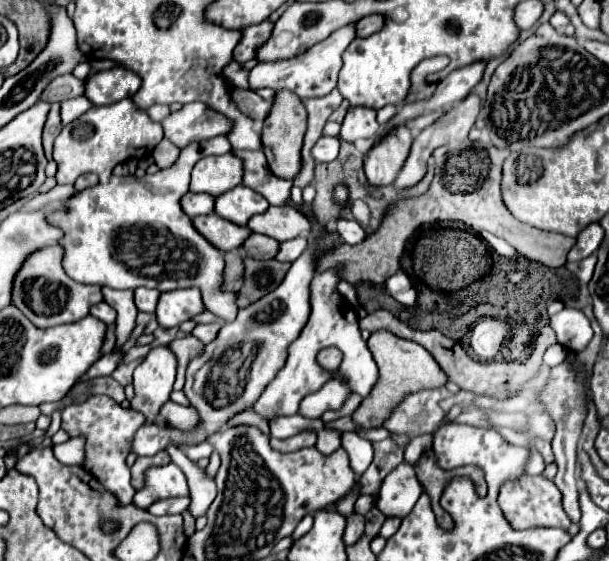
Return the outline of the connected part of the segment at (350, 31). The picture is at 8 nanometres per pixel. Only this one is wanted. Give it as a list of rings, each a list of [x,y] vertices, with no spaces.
[[[349,23],[349,25],[341,27],[339,31],[331,33],[325,41],[321,41],[321,43],[313,45],[311,49],[307,49],[303,55],[297,55],[297,57],[291,57],[291,59],[283,59],[283,61],[273,61],[273,63],[257,63],[249,71],[249,87],[251,89],[269,87],[269,89],[275,89],[275,91],[287,89],[287,91],[297,93],[301,99],[327,95],[337,85],[337,73],[341,69],[343,51],[357,37],[355,25],[357,23]]]

